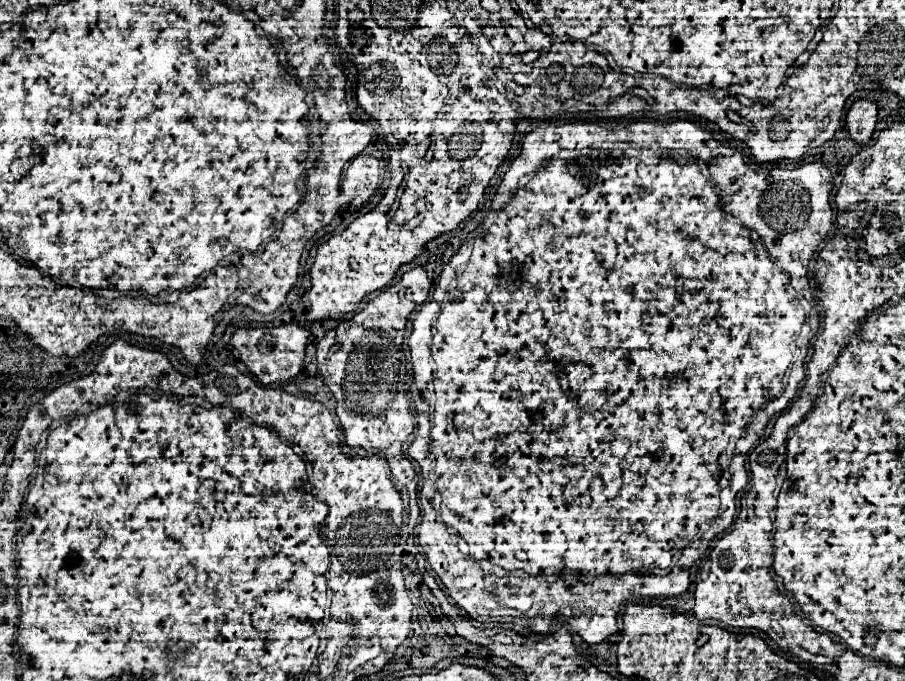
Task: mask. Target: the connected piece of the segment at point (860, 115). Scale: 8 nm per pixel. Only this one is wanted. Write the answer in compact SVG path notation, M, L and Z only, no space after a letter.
M859 98L847 110L847 130L857 144L867 144L877 124L877 102Z

